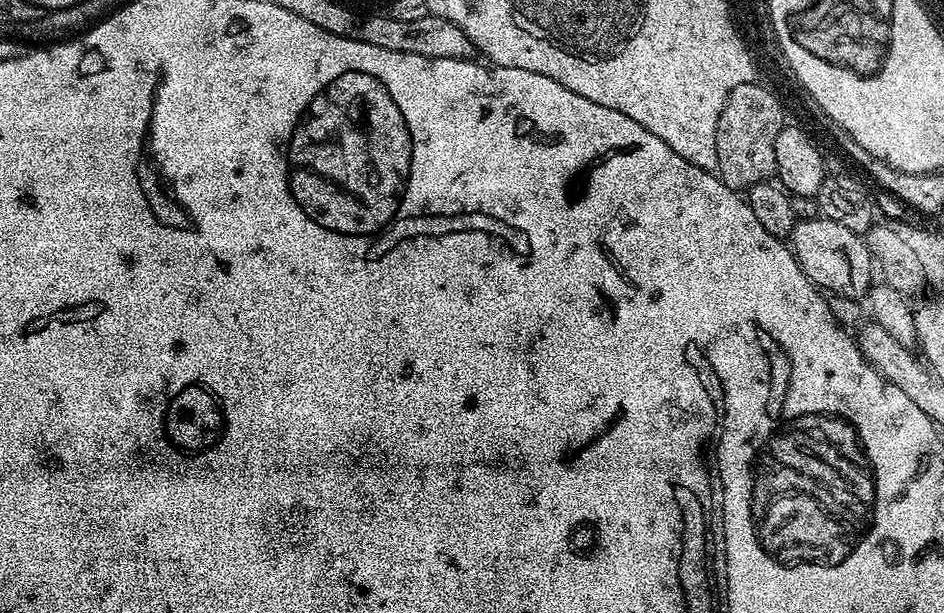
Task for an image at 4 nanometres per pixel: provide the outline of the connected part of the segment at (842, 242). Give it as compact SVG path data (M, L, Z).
M827 218L801 219L792 230L790 247L793 256L800 264L800 268L806 274L806 278L810 278L812 283L825 293L842 295L857 301L869 295L874 284L874 280L872 280L874 261L868 250L865 237L861 233L846 230L846 226L838 226L838 222Z

